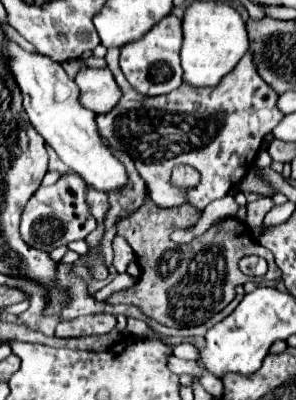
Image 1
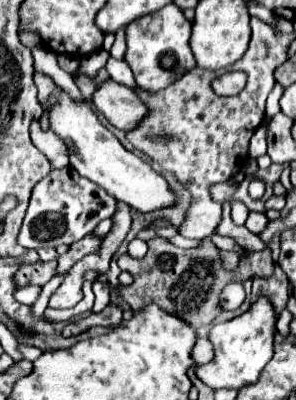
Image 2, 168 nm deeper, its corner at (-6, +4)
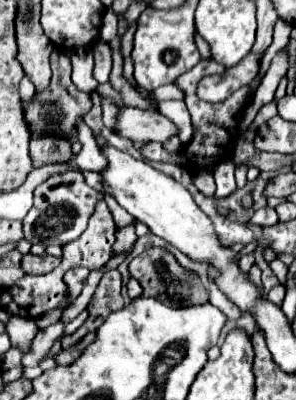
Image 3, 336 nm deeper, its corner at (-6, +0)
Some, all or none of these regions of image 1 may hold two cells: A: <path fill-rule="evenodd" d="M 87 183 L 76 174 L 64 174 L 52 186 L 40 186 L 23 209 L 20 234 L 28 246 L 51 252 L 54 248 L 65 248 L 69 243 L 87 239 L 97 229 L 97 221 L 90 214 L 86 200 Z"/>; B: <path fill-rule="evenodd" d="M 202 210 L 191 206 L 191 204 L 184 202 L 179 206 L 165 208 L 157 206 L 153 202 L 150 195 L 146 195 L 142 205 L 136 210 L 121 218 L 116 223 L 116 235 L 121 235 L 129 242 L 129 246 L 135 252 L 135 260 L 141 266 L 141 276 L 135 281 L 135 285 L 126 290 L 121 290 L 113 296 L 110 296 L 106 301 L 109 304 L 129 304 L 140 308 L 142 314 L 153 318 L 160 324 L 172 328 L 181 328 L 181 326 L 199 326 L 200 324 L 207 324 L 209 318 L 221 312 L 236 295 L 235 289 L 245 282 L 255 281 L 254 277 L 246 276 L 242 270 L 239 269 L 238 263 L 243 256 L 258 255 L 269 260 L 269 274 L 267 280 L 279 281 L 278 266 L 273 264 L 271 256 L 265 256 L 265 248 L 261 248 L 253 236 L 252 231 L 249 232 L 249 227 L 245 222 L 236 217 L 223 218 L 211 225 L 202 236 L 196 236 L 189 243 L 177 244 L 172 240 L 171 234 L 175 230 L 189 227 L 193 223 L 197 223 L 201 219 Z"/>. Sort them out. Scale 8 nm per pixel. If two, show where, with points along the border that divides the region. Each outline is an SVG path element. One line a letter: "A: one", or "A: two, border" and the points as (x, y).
A: one
B: one

